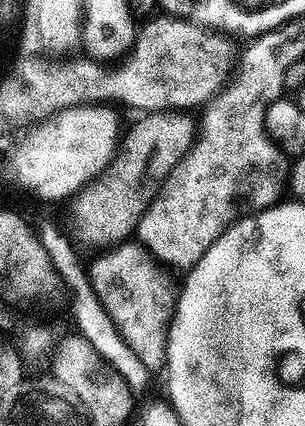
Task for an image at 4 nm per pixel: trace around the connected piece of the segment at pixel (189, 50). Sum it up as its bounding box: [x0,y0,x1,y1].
[113,18,236,113]

